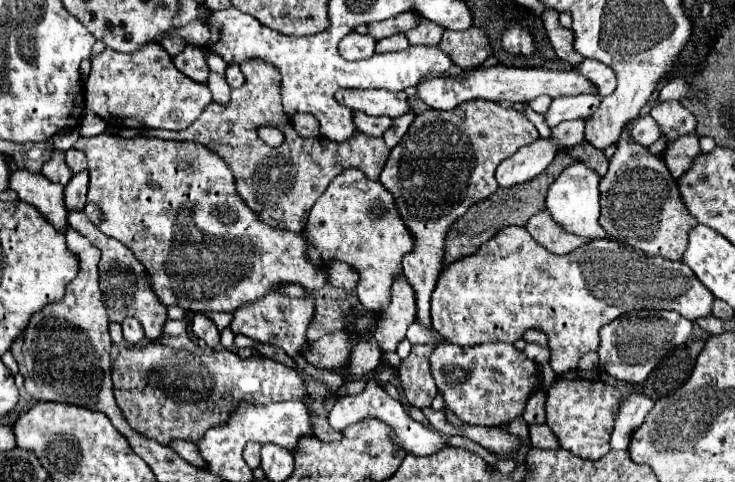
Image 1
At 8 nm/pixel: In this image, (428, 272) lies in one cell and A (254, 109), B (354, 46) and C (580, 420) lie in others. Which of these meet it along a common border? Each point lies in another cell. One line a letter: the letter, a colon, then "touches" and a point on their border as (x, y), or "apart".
A: touches (383, 164)
B: apart
C: apart

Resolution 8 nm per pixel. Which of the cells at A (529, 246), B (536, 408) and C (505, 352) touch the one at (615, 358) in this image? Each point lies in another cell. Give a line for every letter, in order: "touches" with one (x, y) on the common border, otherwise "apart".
A: touches (640, 310)
B: apart
C: apart

